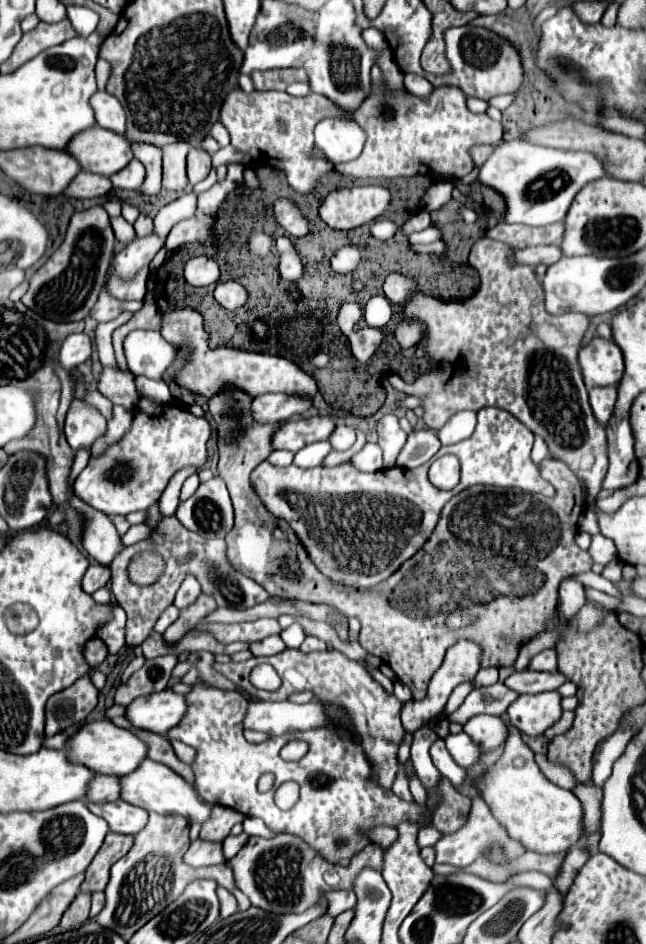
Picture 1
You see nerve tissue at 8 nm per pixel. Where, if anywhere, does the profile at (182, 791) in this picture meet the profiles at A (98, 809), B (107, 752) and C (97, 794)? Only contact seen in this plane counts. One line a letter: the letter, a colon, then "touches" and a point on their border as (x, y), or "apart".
A: touches (135, 805)
B: touches (136, 768)
C: touches (121, 788)

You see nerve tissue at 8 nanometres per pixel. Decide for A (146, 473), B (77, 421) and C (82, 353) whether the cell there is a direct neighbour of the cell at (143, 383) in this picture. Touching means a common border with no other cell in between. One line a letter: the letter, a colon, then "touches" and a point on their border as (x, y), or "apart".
A: touches (154, 400)
B: apart
C: apart

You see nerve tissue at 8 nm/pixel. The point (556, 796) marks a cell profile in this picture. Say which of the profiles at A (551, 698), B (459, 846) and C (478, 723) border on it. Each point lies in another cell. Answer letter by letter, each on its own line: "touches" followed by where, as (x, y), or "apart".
A: touches (515, 726)
B: touches (501, 824)
C: touches (507, 733)

